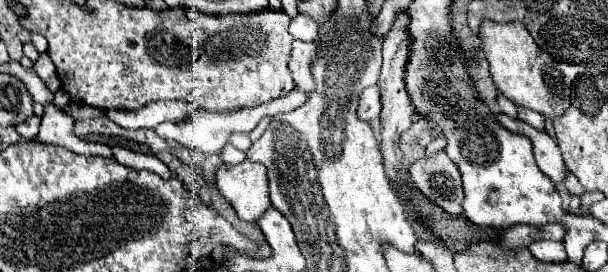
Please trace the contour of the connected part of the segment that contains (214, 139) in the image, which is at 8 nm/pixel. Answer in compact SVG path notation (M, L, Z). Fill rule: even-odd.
M293 89L291 93L287 93L285 97L279 97L279 99L273 99L265 105L259 105L255 109L239 109L239 111L225 111L225 113L213 113L213 111L195 111L191 113L187 119L179 121L179 123L161 123L159 127L155 127L155 133L163 139L169 139L169 141L177 141L177 143L183 143L187 147L193 147L197 151L205 151L205 153L221 153L221 149L225 147L229 135L233 131L253 131L255 125L261 121L261 117L269 115L269 117L275 117L277 113L289 113L297 107L301 107L305 103L305 93L303 91L297 91Z

